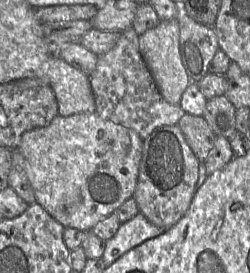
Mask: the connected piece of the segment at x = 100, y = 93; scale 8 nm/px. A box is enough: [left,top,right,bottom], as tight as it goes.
[89,27,185,139]

